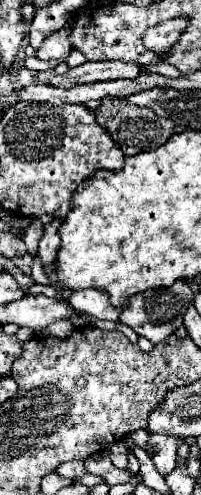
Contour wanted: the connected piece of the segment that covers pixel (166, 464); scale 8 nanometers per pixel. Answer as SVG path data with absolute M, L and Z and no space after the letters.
M150 435L150 447L154 447L152 461L160 475L170 473L176 467L176 447L184 439L176 439L176 435Z

